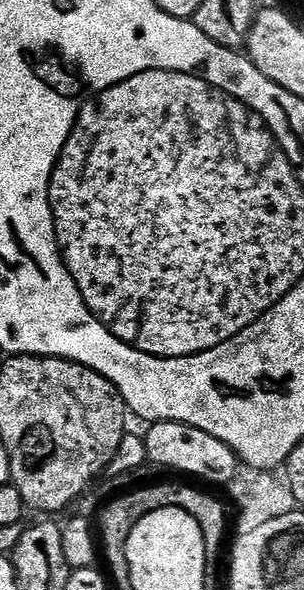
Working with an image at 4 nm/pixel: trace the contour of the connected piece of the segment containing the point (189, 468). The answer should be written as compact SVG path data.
M153 423L150 431L144 432L147 460L157 467L170 467L173 471L182 471L185 475L194 475L197 479L206 479L209 483L228 485L237 476L239 460L235 452L219 437L203 433L186 423Z

